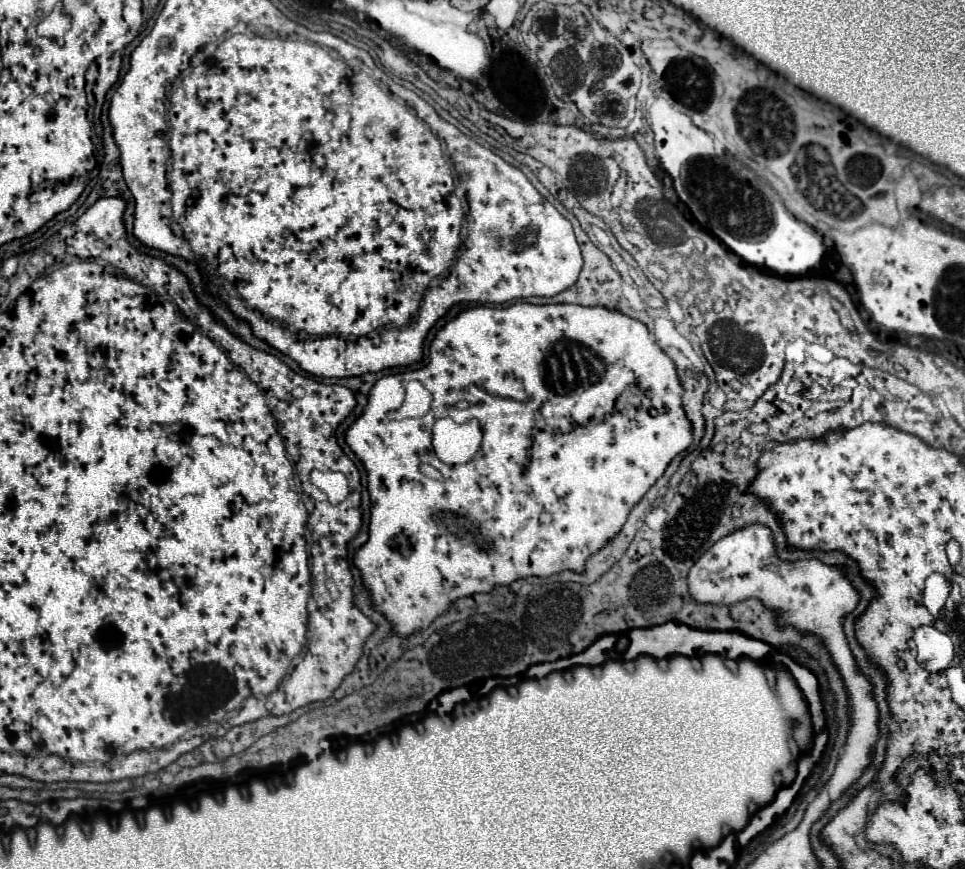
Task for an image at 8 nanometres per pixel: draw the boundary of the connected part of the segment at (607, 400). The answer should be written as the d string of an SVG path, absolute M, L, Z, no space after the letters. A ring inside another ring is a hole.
M515 303L505 309L493 307L475 307L463 311L457 319L449 321L433 339L429 347L429 363L419 371L409 371L381 377L369 393L369 403L365 413L349 427L347 443L353 453L363 461L369 479L369 495L371 503L371 523L369 523L369 541L357 551L355 565L363 575L363 583L369 591L373 591L373 605L381 611L391 623L397 635L411 635L413 631L425 629L433 623L435 617L443 615L449 605L473 593L489 593L497 585L511 585L515 579L539 575L549 577L553 573L573 569L583 571L589 555L599 551L613 539L633 505L649 491L649 487L663 475L669 461L685 451L691 441L691 425L681 409L681 381L677 377L673 361L657 347L657 343L649 337L647 327L641 321L635 321L623 313L609 313L609 309L601 307L581 307L581 305L531 305L531 303ZM405 381L421 381L425 389L433 395L433 407L427 415L419 419L389 419L389 411L401 407L403 403L403 383ZM467 401L471 405L471 417L479 419L483 429L483 443L479 453L471 461L462 465L447 465L437 459L431 445L431 427L439 417L447 417L447 407Z

